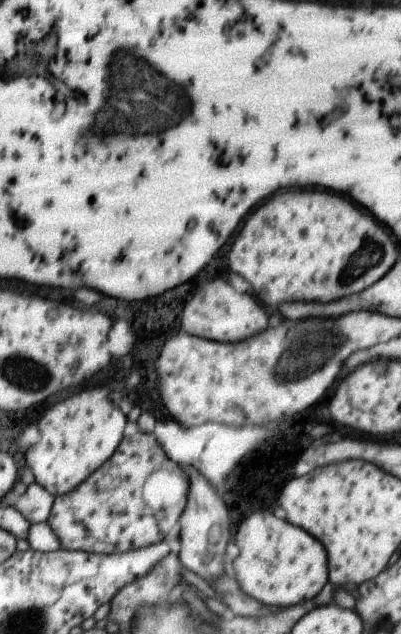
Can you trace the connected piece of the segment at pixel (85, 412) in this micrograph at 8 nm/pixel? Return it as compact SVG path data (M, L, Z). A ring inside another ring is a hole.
M86 388L64 398L42 414L38 420L40 440L25 452L26 466L31 469L38 486L53 497L74 490L118 448L126 418L112 408L104 388Z

